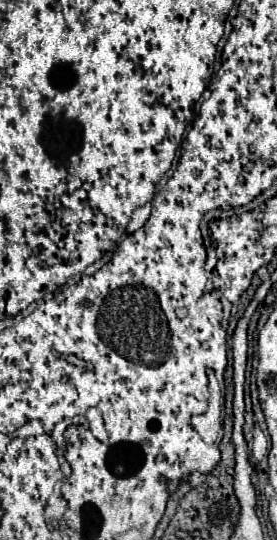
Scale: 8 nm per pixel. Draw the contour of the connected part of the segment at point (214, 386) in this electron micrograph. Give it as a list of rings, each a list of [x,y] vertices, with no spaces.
[[[208,371],[209,394],[208,409],[201,416],[193,416],[189,420],[189,426],[203,438],[207,444],[214,444],[222,430],[222,399],[223,394],[218,380],[213,371]]]

